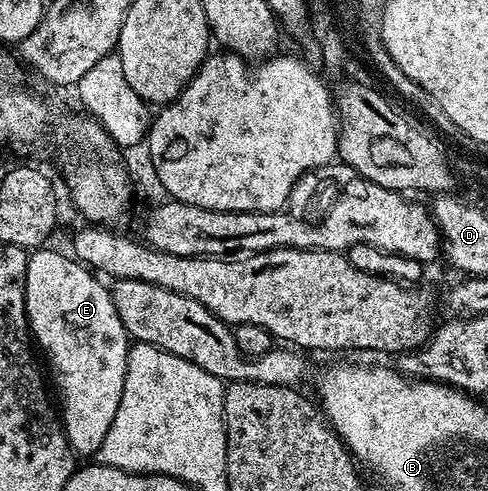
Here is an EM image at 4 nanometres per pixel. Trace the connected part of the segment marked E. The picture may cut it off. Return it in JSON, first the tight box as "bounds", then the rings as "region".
{"bounds":[23,249,129,456],"region":[[[36,249],[27,260],[27,279],[23,285],[27,324],[34,345],[41,354],[43,349],[43,354],[47,357],[46,369],[49,371],[50,381],[53,386],[55,381],[55,386],[59,389],[57,406],[61,411],[63,431],[72,450],[79,456],[95,456],[105,440],[105,432],[109,432],[109,424],[113,424],[113,416],[117,416],[117,404],[121,404],[121,392],[125,388],[127,371],[129,335],[121,324],[121,316],[117,316],[110,289],[106,285],[103,287],[98,282],[100,279],[82,262],[47,249]]]}

